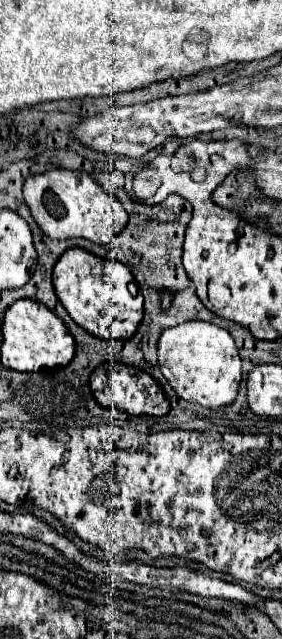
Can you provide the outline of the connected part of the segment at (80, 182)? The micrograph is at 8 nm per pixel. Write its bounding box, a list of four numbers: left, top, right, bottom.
[24,167,128,245]

